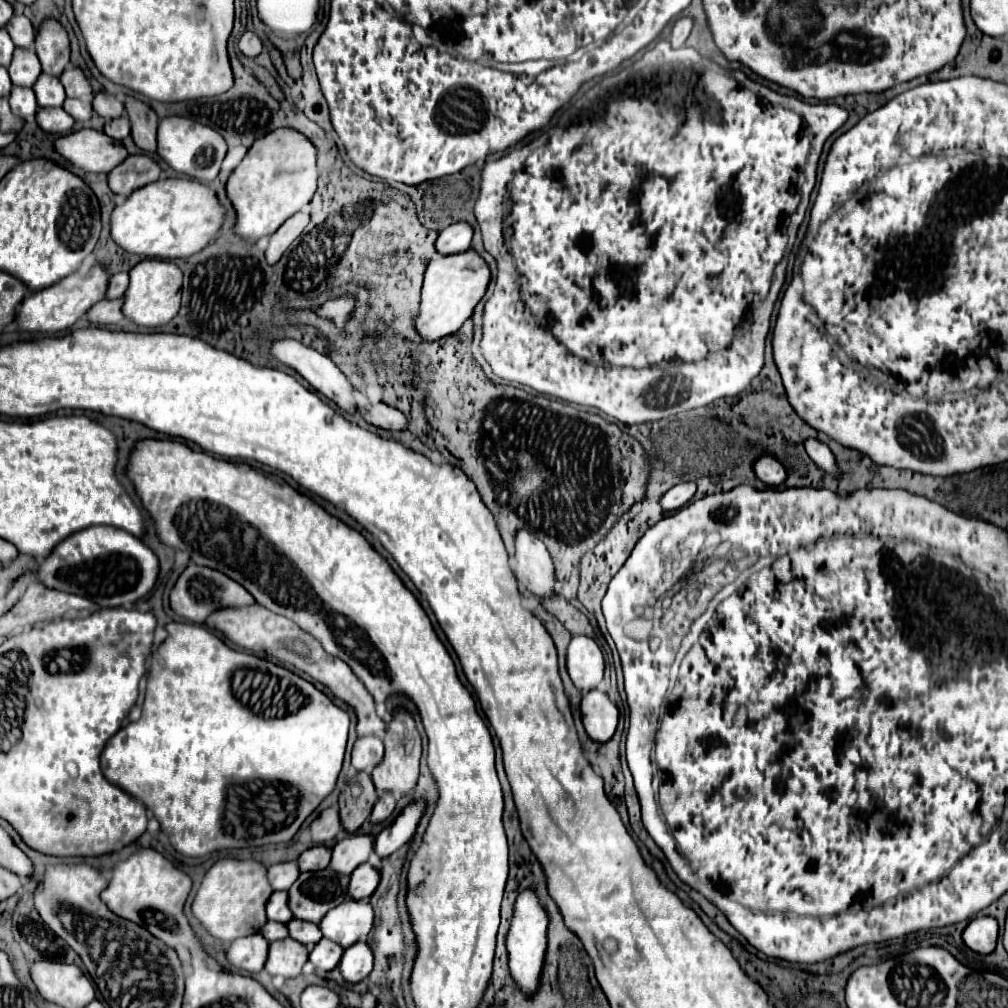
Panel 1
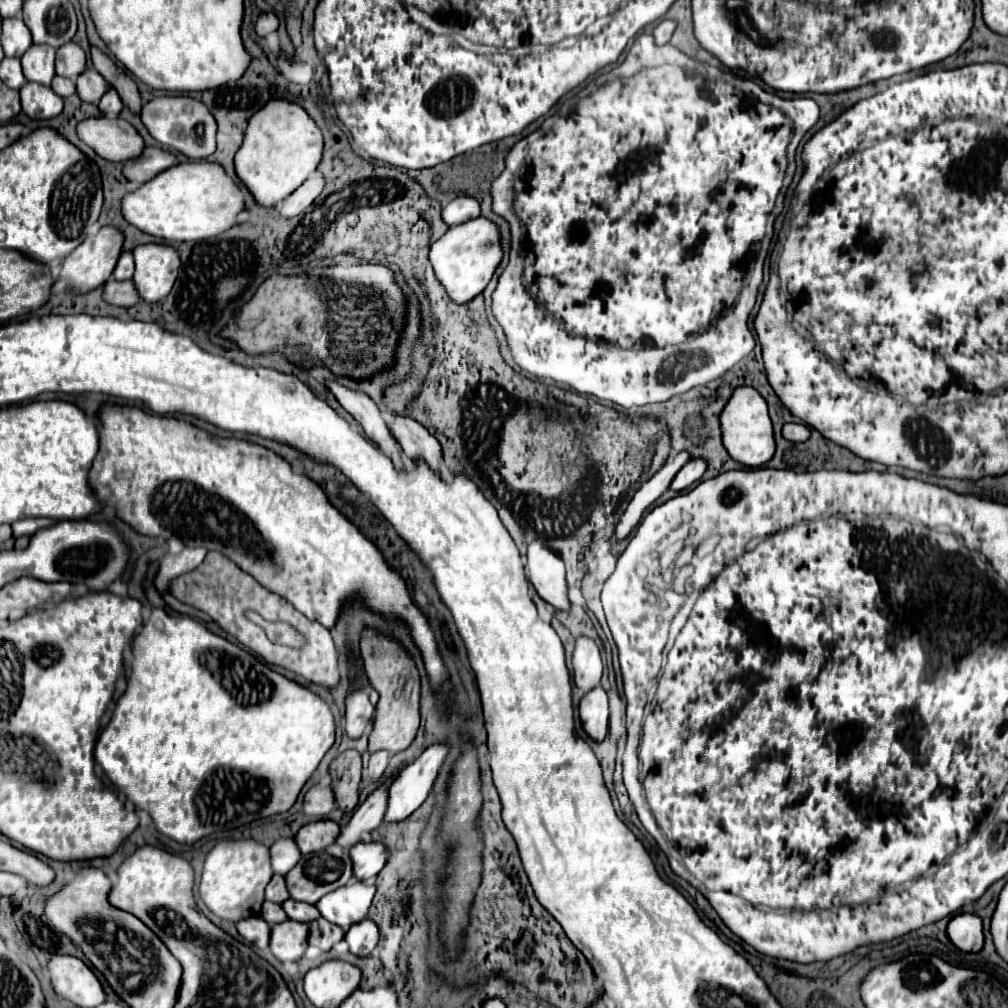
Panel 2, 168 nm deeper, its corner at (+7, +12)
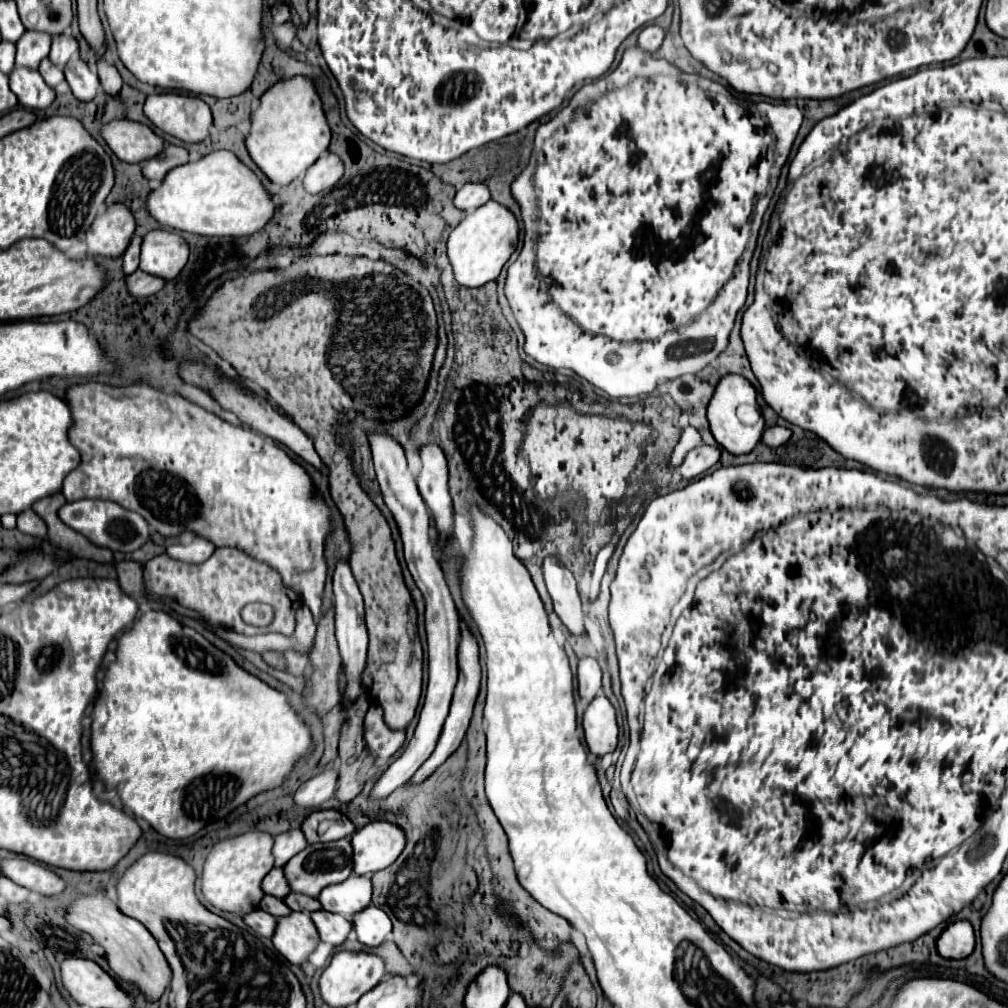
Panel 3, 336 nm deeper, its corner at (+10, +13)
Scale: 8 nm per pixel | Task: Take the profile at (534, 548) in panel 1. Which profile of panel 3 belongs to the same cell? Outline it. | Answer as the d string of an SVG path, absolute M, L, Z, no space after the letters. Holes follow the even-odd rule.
M555 557L543 559L541 571L543 571L547 591L553 599L557 617L563 621L563 625L571 633L575 633L575 635L585 633L585 625L583 625L585 611L583 611L571 571L565 565L561 565L561 561Z

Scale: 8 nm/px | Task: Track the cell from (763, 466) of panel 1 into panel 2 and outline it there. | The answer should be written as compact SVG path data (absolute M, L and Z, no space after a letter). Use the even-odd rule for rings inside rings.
M750 386L736 388L730 400L726 402L724 410L720 412L720 428L722 428L722 444L736 462L750 466L750 468L758 468L772 458L774 454L772 422L768 416L766 400L760 396L758 390Z

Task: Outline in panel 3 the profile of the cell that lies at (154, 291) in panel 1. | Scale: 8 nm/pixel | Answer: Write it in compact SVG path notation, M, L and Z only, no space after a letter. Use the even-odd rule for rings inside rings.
M149 231L141 245L139 269L171 281L185 267L189 257L189 247L179 233L171 231Z

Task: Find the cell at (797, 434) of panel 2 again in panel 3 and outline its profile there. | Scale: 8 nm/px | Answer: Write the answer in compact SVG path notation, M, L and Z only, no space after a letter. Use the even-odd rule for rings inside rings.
M769 427L765 429L765 435L761 441L765 441L765 445L769 447L779 447L783 443L787 443L791 437L791 431L787 427Z

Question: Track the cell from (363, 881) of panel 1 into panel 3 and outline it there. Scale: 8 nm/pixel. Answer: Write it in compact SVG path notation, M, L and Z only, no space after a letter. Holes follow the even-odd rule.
M385 821L367 823L355 831L353 839L353 871L357 875L375 873L389 867L405 847L405 835L397 825Z

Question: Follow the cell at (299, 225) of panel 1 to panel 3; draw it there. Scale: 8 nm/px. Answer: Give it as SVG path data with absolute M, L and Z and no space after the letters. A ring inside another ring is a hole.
M323 153L317 163L313 163L307 169L307 175L303 177L303 187L307 193L321 193L329 187L333 187L343 175L343 163L333 153Z

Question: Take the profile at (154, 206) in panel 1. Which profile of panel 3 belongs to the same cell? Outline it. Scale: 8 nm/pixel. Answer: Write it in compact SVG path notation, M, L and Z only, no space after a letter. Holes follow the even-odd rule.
M213 151L199 161L171 169L163 183L147 197L147 213L163 227L197 235L239 237L265 227L275 207L259 177L249 171L231 151Z

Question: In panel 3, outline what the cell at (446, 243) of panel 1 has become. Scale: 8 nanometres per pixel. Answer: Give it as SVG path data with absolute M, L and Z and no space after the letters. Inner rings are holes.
M465 183L455 199L453 199L453 205L463 211L463 213L471 213L475 209L479 209L481 205L485 205L489 201L489 189L485 185L479 185L479 183Z

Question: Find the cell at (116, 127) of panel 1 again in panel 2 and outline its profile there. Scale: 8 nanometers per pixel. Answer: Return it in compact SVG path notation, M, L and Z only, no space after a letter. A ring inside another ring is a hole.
M110 86L108 90L106 90L106 94L102 96L102 100L100 100L100 110L104 112L104 114L110 114L110 116L118 116L120 114L120 110L122 110L122 100L120 100L120 96L118 96L118 92Z

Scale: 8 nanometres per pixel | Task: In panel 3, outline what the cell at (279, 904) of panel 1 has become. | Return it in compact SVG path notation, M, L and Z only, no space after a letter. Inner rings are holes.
M271 869L267 873L267 877L263 879L263 891L267 895L273 895L273 897L287 897L289 895L289 885L287 885L287 879L283 877L283 869Z

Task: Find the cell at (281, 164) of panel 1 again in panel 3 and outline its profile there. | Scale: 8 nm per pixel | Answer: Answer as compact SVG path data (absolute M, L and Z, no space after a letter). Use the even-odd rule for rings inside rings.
M293 77L287 81L275 83L271 89L267 89L261 95L261 103L251 115L251 133L247 135L245 145L247 145L249 157L253 159L253 163L263 171L263 175L271 183L289 185L293 179L297 177L301 179L307 167L311 167L321 157L321 153L327 151L329 139L331 139L331 131L329 131L329 125L323 115L323 107L321 107L319 95L315 93L313 83L307 77Z

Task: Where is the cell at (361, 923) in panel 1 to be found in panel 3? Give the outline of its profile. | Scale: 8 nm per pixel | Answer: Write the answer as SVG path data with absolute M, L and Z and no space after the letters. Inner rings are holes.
M351 873L343 883L329 885L317 899L325 911L339 913L351 921L355 913L371 905L371 879Z

